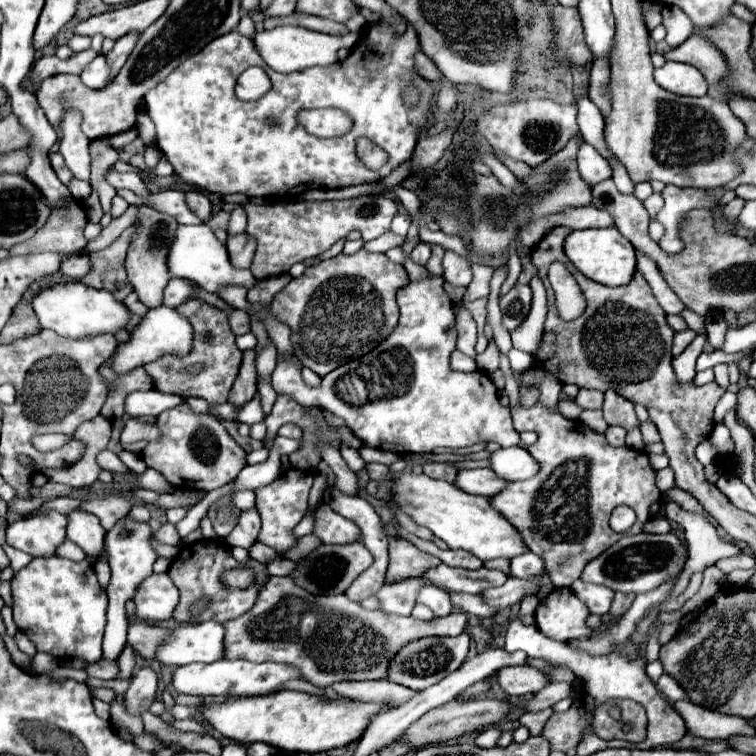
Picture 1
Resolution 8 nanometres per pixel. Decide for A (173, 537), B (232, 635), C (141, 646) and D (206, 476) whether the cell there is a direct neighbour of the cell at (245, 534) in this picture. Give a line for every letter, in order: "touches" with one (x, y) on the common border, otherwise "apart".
A: apart
B: apart
C: apart
D: apart

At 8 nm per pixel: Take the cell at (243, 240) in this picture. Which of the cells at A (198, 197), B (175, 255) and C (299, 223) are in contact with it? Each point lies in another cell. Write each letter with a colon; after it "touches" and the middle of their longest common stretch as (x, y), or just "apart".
A: apart
B: touches (231, 260)
C: touches (255, 248)

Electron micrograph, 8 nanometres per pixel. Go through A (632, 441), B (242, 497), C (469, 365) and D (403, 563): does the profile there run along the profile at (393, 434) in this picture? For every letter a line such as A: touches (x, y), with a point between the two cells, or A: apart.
A: apart
B: apart
C: touches (458, 370)
D: apart

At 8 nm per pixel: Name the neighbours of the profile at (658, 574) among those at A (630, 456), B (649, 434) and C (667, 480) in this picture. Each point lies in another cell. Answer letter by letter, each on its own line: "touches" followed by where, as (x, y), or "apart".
A: touches (605, 549)
B: apart
C: apart

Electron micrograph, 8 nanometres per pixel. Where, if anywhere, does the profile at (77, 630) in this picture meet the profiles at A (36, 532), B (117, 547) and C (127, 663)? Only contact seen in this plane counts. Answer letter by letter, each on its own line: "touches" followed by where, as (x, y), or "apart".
A: touches (45, 556)
B: touches (104, 623)
C: apart

